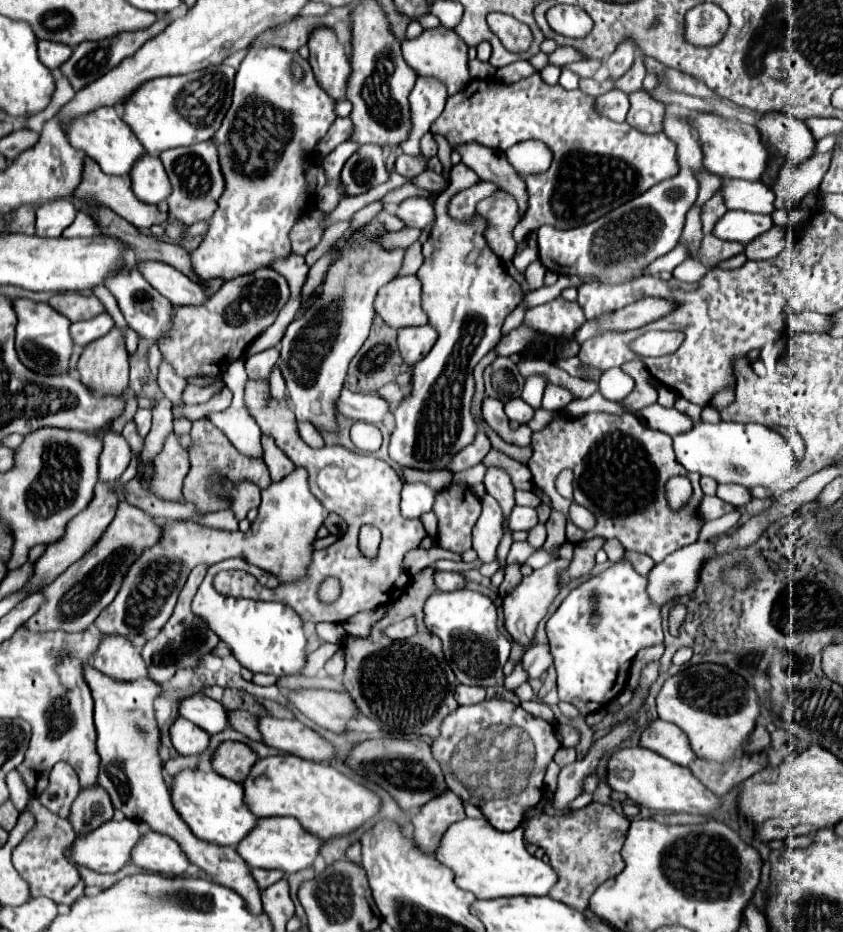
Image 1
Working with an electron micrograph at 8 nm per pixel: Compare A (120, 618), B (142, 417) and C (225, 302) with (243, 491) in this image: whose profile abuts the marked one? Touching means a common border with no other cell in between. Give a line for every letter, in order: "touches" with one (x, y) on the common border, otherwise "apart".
A: touches (260, 499)
B: apart
C: apart

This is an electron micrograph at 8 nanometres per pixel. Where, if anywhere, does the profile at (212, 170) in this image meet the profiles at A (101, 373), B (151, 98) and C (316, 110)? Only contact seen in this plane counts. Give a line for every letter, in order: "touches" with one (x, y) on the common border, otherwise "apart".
A: apart
B: touches (185, 145)
C: touches (220, 168)

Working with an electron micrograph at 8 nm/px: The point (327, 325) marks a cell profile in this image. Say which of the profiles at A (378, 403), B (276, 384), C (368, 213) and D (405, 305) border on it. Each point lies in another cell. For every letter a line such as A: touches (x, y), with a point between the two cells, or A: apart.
A: touches (336, 407)
B: touches (283, 378)
C: touches (361, 227)
D: touches (377, 292)

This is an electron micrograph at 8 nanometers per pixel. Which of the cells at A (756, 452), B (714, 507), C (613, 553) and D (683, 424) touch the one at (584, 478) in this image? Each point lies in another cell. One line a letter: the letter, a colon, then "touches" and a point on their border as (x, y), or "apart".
A: touches (681, 463)
B: touches (698, 509)
C: touches (618, 540)
D: touches (652, 427)

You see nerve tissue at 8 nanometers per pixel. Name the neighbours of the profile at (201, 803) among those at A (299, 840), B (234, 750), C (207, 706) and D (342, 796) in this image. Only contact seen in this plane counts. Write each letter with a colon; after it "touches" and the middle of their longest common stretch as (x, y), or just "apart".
A: touches (248, 833)
B: touches (225, 777)
C: apart
D: touches (246, 803)

